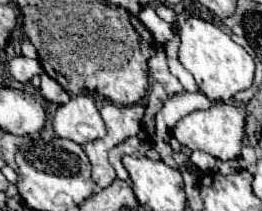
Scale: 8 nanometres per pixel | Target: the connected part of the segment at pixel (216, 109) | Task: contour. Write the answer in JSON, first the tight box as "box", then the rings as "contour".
{"box":[173,103,245,161],"contour":[[[215,103],[211,109],[205,111],[193,111],[187,113],[177,125],[173,127],[173,137],[189,147],[191,151],[199,149],[205,151],[221,161],[237,159],[241,153],[241,141],[243,141],[243,127],[245,127],[245,115],[231,103]]]}

